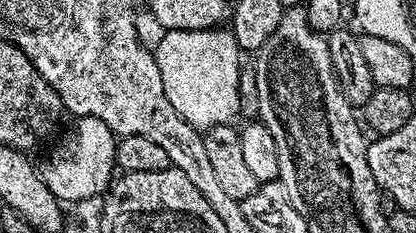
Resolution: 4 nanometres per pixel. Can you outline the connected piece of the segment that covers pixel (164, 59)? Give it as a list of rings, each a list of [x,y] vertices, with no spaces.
[[[178,28],[166,30],[157,42],[155,57],[159,64],[159,76],[163,76],[163,92],[171,100],[171,108],[183,116],[192,126],[208,128],[227,126],[234,121],[233,117],[241,114],[240,76],[243,71],[243,52],[229,28]]]

